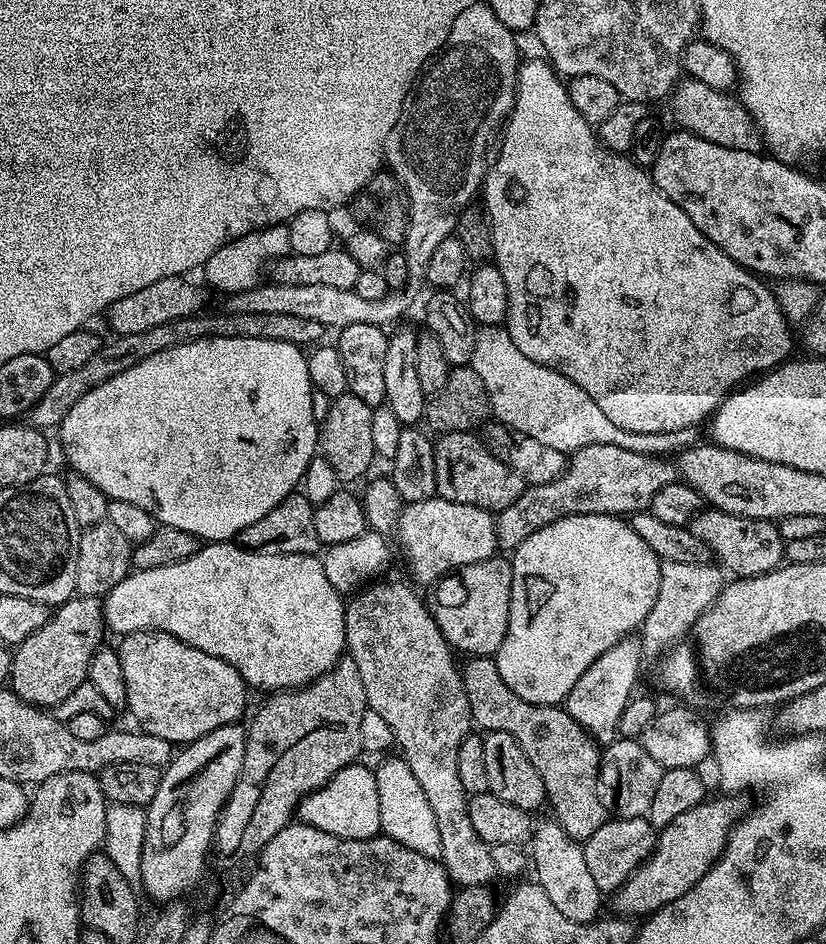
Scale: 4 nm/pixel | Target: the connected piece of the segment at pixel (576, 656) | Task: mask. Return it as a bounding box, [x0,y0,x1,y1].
[494,512,662,705]

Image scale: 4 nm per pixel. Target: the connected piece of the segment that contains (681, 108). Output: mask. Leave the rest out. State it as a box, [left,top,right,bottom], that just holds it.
[671,78,761,152]

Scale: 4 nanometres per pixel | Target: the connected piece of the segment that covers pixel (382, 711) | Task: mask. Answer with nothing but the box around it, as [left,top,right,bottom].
[344,582,498,886]

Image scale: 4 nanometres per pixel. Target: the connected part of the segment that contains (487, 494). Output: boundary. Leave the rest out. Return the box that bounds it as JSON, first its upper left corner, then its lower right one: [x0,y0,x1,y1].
[434,432,526,513]

